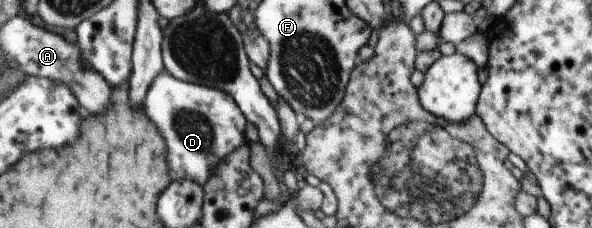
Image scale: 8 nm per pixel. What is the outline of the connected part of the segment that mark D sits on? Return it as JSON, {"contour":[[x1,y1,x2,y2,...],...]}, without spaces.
{"contour":[[159,75,153,81,149,93,145,95,145,113,149,115,149,119,159,127,159,131,165,137,167,153,169,153,167,161,169,161,169,167,171,167,172,181,190,179,200,186,205,185,214,172,214,167,223,162,243,142,247,141,245,127,247,127,248,119,239,109,232,95,209,86,177,81,175,77,169,77,169,75]]}

